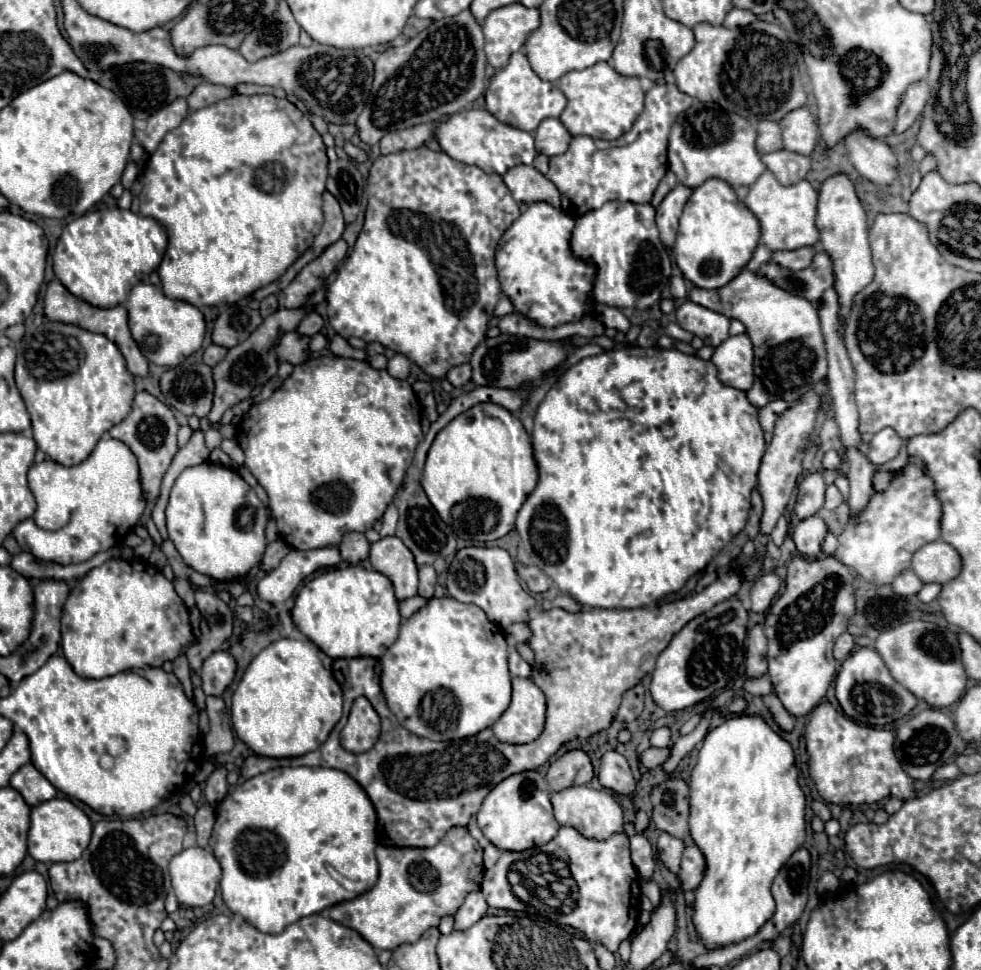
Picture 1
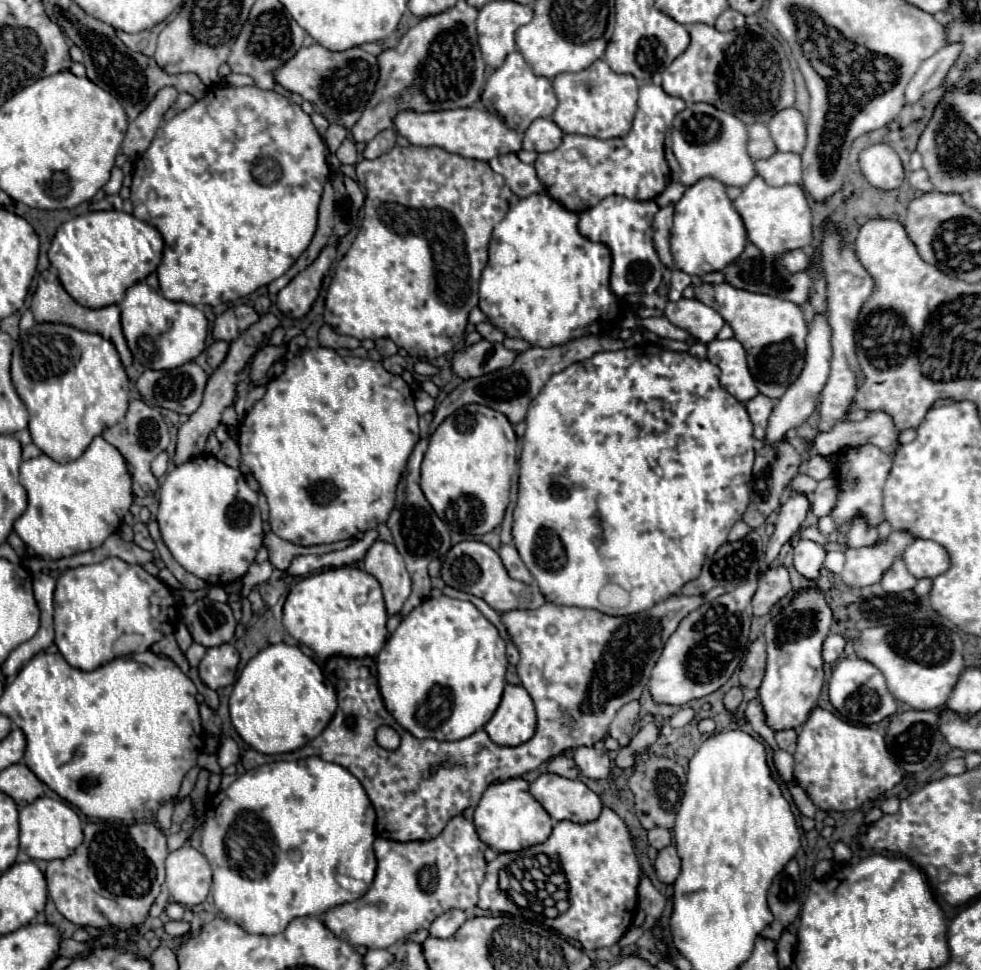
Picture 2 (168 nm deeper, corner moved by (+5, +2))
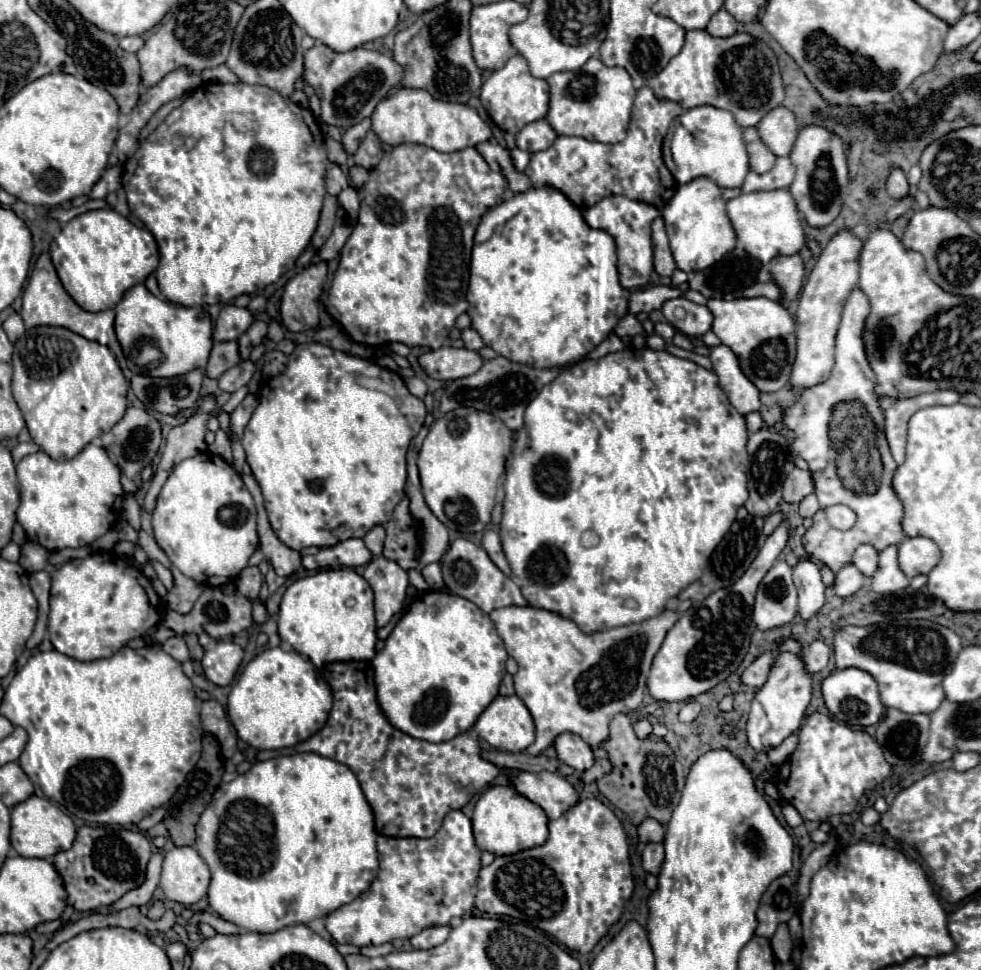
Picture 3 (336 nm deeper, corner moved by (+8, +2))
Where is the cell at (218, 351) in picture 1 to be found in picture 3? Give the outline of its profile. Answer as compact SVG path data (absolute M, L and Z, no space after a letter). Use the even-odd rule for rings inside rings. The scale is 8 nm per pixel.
M225 341L225 343L213 343L209 361L207 361L207 375L213 379L219 379L227 369L239 363L239 353L237 353L237 341Z

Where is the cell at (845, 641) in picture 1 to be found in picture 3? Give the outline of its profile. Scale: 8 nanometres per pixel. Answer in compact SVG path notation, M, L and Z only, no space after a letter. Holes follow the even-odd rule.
M813 641L805 651L803 651L803 663L809 673L819 673L827 667L831 657L831 649L825 641Z

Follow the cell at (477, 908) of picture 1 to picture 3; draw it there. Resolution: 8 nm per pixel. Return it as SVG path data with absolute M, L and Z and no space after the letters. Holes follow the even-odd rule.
M435 925L435 927L427 927L421 933L417 933L415 937L411 937L411 945L415 949L431 949L441 945L447 937L449 937L451 927L449 925Z

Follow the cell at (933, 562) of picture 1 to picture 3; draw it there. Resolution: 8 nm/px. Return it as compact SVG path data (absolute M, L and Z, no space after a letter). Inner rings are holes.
M907 537L899 543L899 565L907 577L929 573L939 559L939 547L927 537Z

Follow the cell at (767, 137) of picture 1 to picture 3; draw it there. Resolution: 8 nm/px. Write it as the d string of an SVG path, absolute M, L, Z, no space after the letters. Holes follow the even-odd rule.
M747 127L743 131L745 143L747 143L747 153L749 153L749 165L755 173L765 173L773 167L775 163L775 155L771 153L771 149L761 141L759 133L755 127Z

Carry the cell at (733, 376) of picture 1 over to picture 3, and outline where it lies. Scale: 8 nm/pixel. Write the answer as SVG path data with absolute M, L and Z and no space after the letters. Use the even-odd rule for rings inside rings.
M727 345L713 347L711 363L713 363L713 371L719 377L719 387L725 391L731 405L741 415L747 415L761 407L759 389L755 389L755 385L743 375L739 361L737 361L735 353L731 351L731 347L727 347Z

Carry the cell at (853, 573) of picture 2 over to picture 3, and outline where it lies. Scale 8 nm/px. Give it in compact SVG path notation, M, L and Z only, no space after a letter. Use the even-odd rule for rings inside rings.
M847 563L835 577L833 589L839 597L847 597L853 595L855 591L859 591L865 585L865 577L863 573L859 573L859 569L855 569L853 563Z

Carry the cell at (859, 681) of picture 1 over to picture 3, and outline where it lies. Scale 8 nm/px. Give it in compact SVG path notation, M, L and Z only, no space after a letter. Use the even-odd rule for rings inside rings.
M855 667L837 669L831 675L827 675L823 679L823 697L827 709L847 725L861 725L861 727L875 725L885 713L885 705L879 699L877 681L863 669L855 669Z

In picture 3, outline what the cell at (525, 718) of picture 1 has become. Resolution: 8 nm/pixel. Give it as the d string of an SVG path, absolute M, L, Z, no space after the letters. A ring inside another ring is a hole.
M517 695L497 697L473 725L475 733L497 751L519 753L535 741L529 709Z

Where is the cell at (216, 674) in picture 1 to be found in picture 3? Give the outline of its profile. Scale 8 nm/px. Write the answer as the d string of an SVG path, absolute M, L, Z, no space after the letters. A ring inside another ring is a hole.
M217 641L205 651L201 667L205 677L215 685L229 685L243 659L243 649L233 641Z

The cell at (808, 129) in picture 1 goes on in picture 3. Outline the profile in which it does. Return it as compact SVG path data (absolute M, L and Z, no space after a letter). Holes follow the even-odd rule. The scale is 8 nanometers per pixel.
M775 107L757 125L763 143L775 155L789 155L797 139L797 121L787 107Z

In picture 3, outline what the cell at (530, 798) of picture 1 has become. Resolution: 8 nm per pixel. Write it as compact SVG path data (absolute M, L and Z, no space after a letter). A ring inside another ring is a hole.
M493 785L489 787L473 809L473 835L479 849L493 853L495 857L501 855L515 855L519 851L543 845L547 839L547 815L545 811L527 801L527 797L515 793L513 785Z

